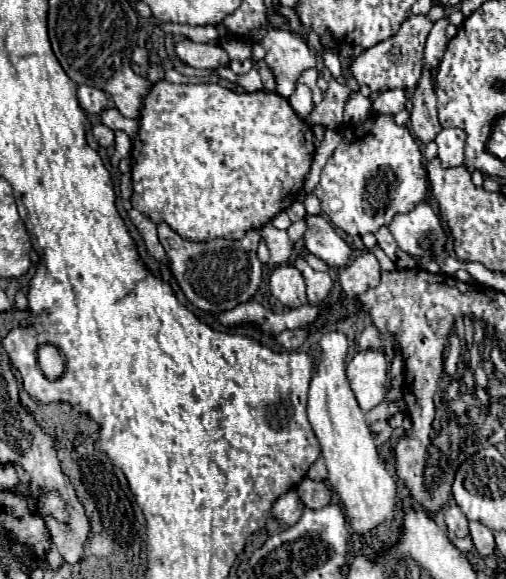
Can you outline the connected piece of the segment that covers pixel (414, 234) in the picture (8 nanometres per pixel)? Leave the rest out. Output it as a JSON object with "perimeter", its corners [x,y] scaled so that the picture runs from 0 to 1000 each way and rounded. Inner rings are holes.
{"perimeter":[[[844,349],[820,352],[816,363],[800,370],[781,370],[765,387],[789,428],[820,446],[860,446],[875,435],[879,401],[864,370]]]}

